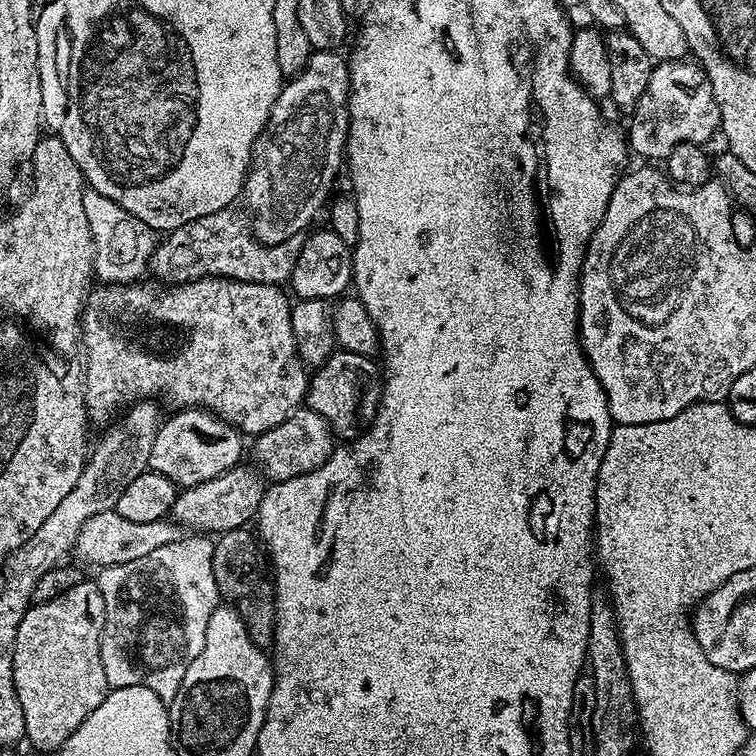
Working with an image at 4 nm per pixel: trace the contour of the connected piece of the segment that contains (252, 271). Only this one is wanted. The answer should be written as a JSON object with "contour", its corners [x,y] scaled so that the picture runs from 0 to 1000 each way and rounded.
{"contour":[[[307,275],[257,288],[246,299],[221,308],[208,321],[198,345],[198,360],[212,373],[247,373],[271,368],[294,370],[337,370],[340,376],[376,378],[386,369],[389,347],[397,335],[398,319],[381,317],[370,324],[349,324],[339,317],[335,298]]]}

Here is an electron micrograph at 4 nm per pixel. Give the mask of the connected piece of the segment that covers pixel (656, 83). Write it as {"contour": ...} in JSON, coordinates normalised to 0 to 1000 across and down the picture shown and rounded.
{"contour":[[[914,78],[880,79],[869,83],[860,98],[860,108],[854,108],[854,124],[844,135],[844,140],[833,151],[836,165],[828,173],[831,194],[837,202],[853,206],[857,214],[882,213],[884,205],[898,190],[935,192],[942,179],[952,175],[952,147],[944,130],[944,119],[937,107],[937,99],[925,83]]]}

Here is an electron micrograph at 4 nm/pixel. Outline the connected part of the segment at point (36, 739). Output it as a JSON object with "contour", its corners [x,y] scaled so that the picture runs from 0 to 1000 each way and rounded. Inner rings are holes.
{"contour":[[[111,766],[107,772],[87,780],[87,786],[77,786],[77,791],[66,791],[66,796],[44,799],[36,812],[29,817],[29,828],[24,828],[24,844],[19,849],[19,913],[24,918],[24,934],[29,934],[29,950],[32,951],[32,972],[36,983],[42,983],[53,995],[69,995],[83,989],[86,981],[130,939],[130,934],[138,927],[146,911],[140,902],[140,886],[135,886],[135,865],[132,864],[132,845],[135,844],[135,828],[140,817],[140,796],[135,796],[135,780],[120,766]]]}

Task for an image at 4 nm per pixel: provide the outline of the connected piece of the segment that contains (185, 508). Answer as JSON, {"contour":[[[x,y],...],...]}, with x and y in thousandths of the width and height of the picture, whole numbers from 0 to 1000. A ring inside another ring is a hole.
{"contour":[[[313,616],[288,627],[288,632],[278,632],[278,638],[262,638],[262,643],[234,649],[226,687],[259,706],[290,706],[332,694],[349,657],[352,635],[337,618],[323,618]]]}

